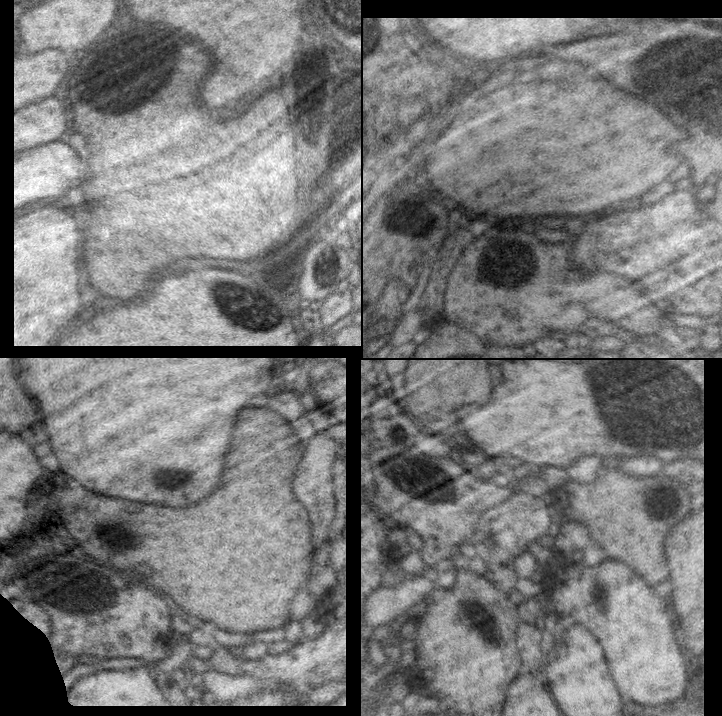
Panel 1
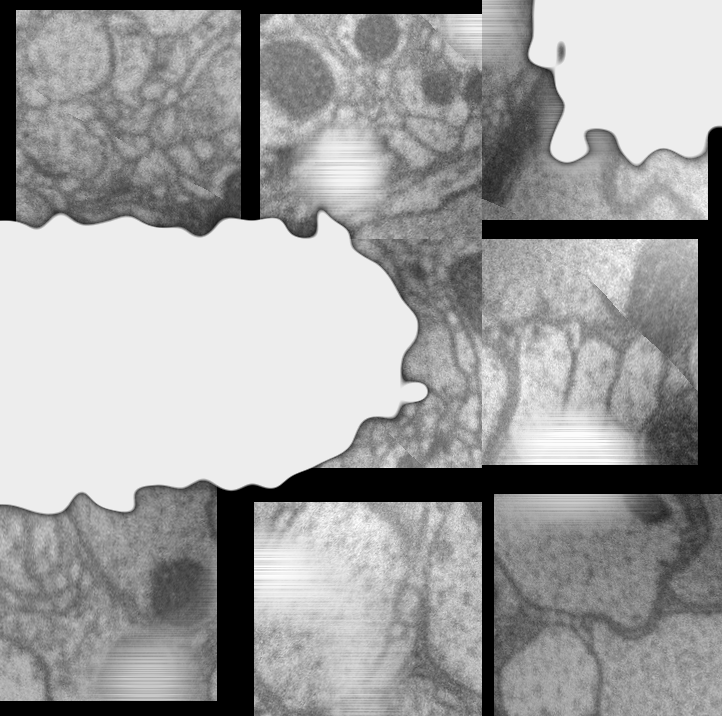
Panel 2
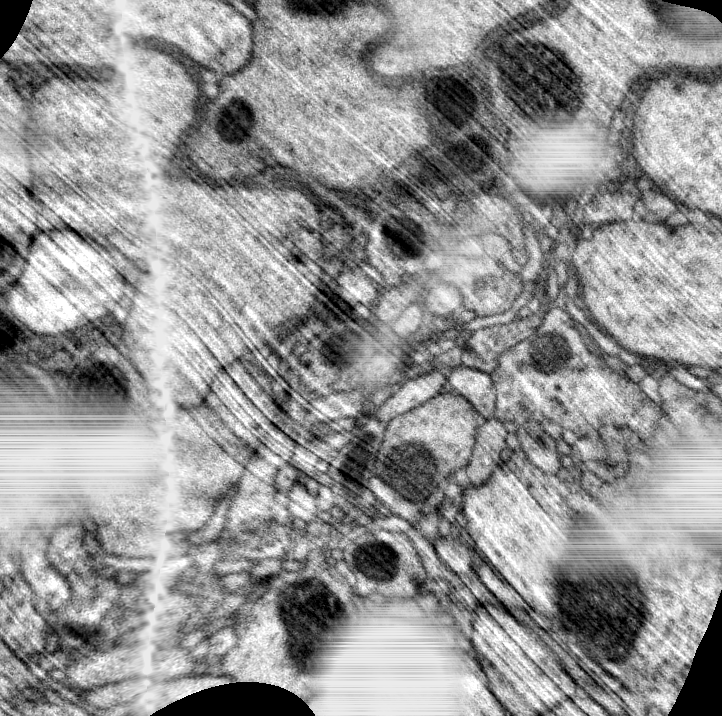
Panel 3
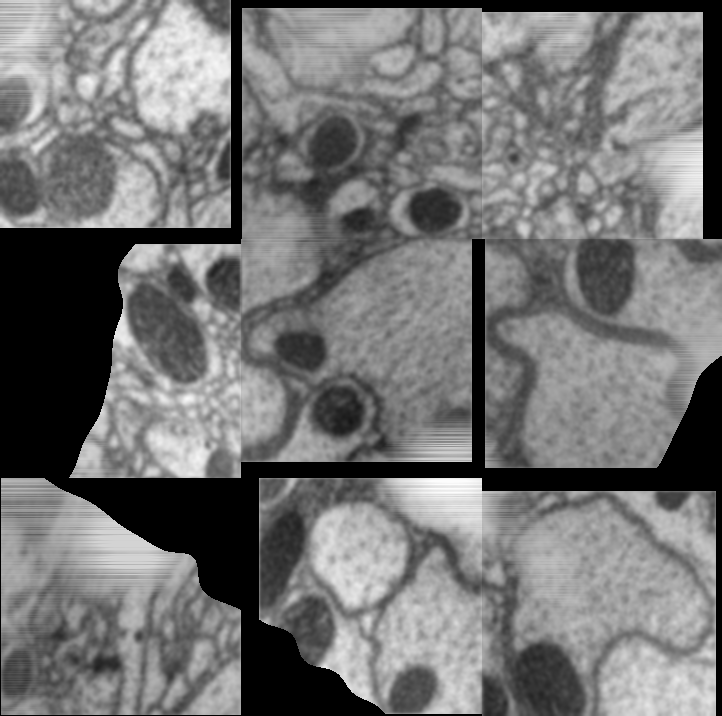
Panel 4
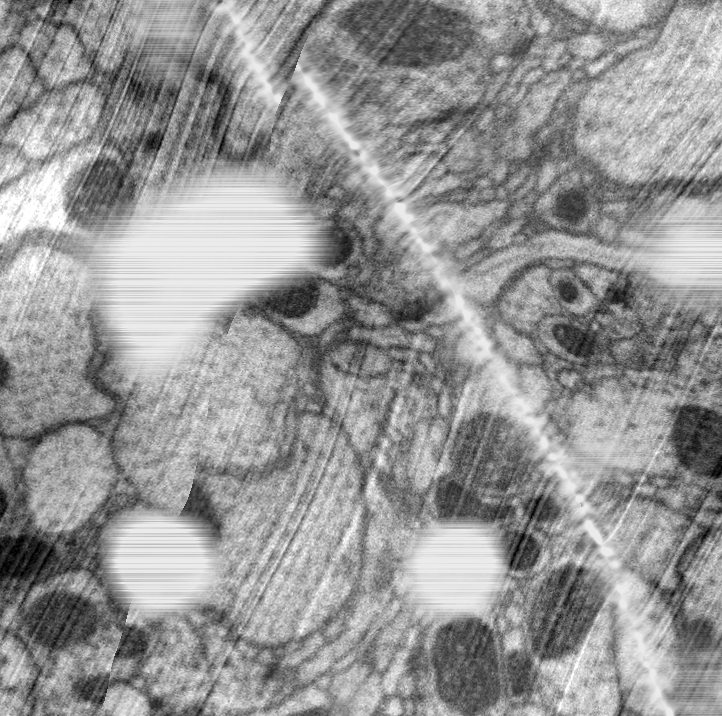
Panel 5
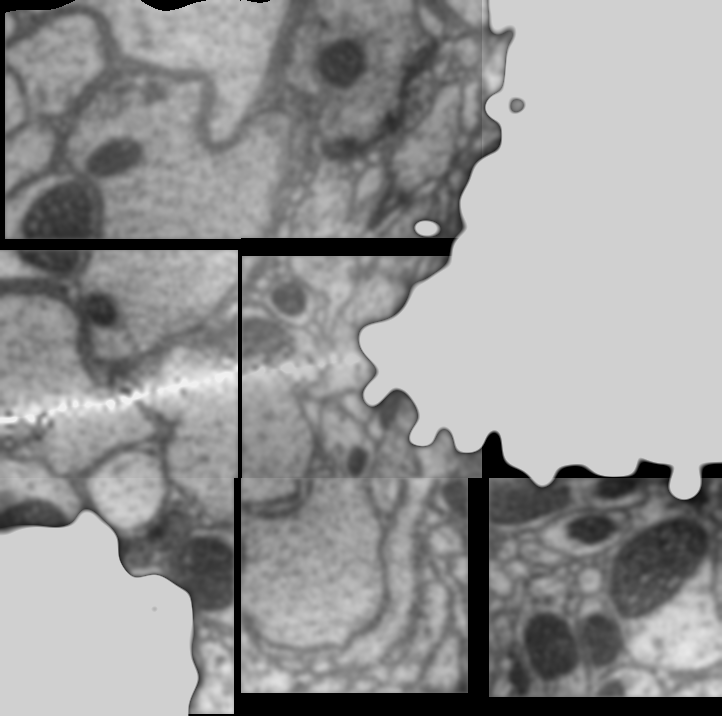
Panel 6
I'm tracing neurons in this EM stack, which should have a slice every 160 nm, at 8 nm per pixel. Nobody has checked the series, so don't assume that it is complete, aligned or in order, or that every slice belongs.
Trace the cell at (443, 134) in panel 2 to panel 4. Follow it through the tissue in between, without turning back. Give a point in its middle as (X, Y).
(239, 442)

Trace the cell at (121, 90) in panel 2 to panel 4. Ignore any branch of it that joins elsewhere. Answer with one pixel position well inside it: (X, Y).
(432, 37)

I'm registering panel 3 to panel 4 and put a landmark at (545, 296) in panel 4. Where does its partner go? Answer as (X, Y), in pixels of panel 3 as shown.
(453, 86)

